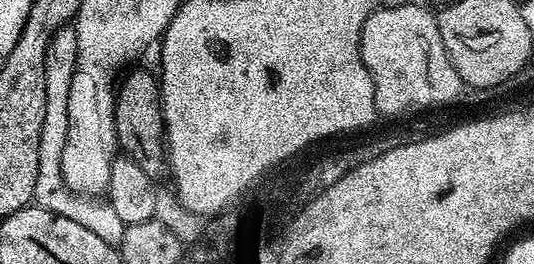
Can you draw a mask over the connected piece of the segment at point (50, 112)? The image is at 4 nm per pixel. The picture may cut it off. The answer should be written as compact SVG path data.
M74 27L58 28L49 42L49 50L45 58L45 122L41 126L41 146L37 160L37 186L35 187L34 203L53 214L61 214L61 218L73 218L73 222L85 226L85 230L93 230L93 234L97 234L97 238L102 238L104 242L117 246L123 237L125 225L121 222L121 218L117 218L113 206L107 203L106 199L92 198L81 192L74 192L65 182L61 170L61 156L65 154L65 140L69 138L69 114L67 113L69 110L69 88L73 82L76 62L77 34Z

